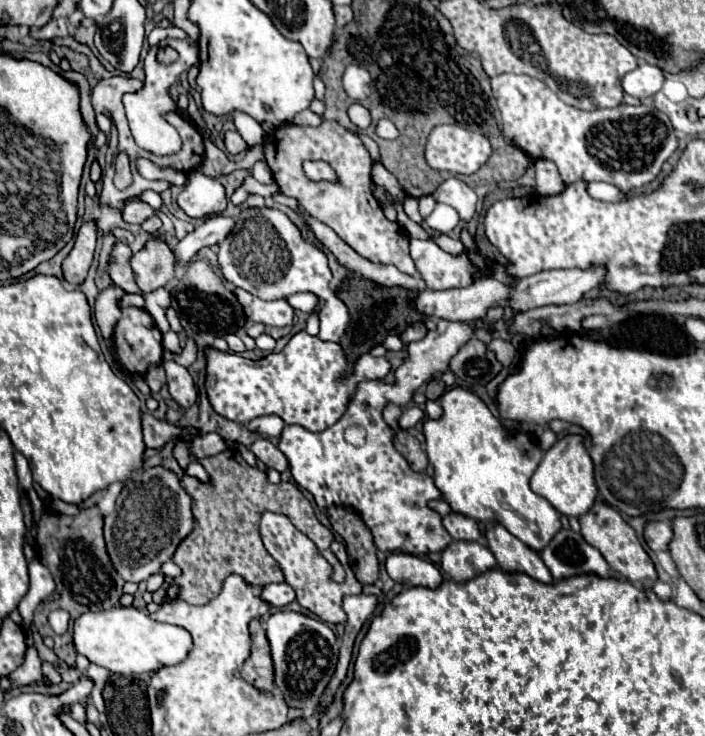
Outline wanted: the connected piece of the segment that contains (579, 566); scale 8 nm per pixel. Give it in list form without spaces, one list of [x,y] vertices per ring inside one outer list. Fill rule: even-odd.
[[[562,529],[540,553],[546,567],[552,571],[556,581],[564,577],[576,577],[584,573],[596,573],[598,577],[616,577],[608,567],[600,551],[584,541],[580,533],[572,529]]]

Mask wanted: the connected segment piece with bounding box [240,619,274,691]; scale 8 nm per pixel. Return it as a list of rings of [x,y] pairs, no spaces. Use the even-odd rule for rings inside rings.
[[[258,619],[250,621],[250,639],[252,639],[252,653],[248,661],[244,661],[240,673],[250,685],[262,691],[272,691],[274,669],[272,669],[272,659],[270,659],[270,645],[266,639],[266,631],[262,629]]]

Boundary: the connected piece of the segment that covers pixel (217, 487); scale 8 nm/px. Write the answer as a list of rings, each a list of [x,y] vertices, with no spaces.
[[[226,449],[218,455],[198,459],[198,463],[202,463],[202,467],[208,471],[212,483],[202,485],[198,479],[188,475],[182,479],[184,489],[192,497],[194,529],[178,545],[172,557],[172,561],[182,569],[182,575],[170,581],[170,585],[178,587],[180,599],[192,605],[206,605],[220,593],[222,581],[228,573],[238,573],[256,587],[284,581],[278,563],[274,561],[274,557],[270,557],[258,533],[258,523],[264,511],[286,515],[294,523],[294,527],[306,533],[316,543],[320,553],[330,561],[330,565],[334,567],[332,579],[338,583],[344,579],[344,569],[330,551],[330,543],[334,541],[332,531],[316,519],[312,503],[294,483],[280,481],[278,485],[272,485],[266,479],[264,471],[260,471],[258,467],[250,467],[236,449]]]

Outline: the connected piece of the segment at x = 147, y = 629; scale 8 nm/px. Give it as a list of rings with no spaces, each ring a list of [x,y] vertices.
[[[114,607],[80,615],[74,621],[74,645],[90,663],[120,675],[140,675],[184,661],[192,649],[192,635],[184,627],[158,623],[134,607]]]

